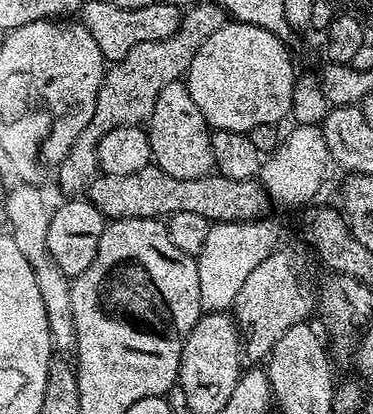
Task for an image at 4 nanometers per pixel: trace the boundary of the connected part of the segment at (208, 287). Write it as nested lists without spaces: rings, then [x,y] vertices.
[[[265,218],[252,219],[248,223],[211,223],[208,237],[204,241],[204,249],[196,256],[200,273],[200,297],[202,306],[207,312],[233,308],[236,293],[240,293],[240,285],[248,278],[248,273],[264,261],[274,250],[278,239],[278,231]]]

